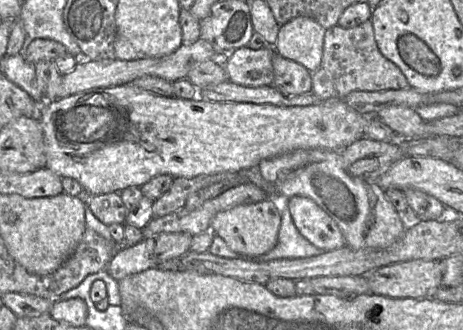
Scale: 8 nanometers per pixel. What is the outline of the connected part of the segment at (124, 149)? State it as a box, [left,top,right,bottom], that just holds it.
[39,84,374,196]

